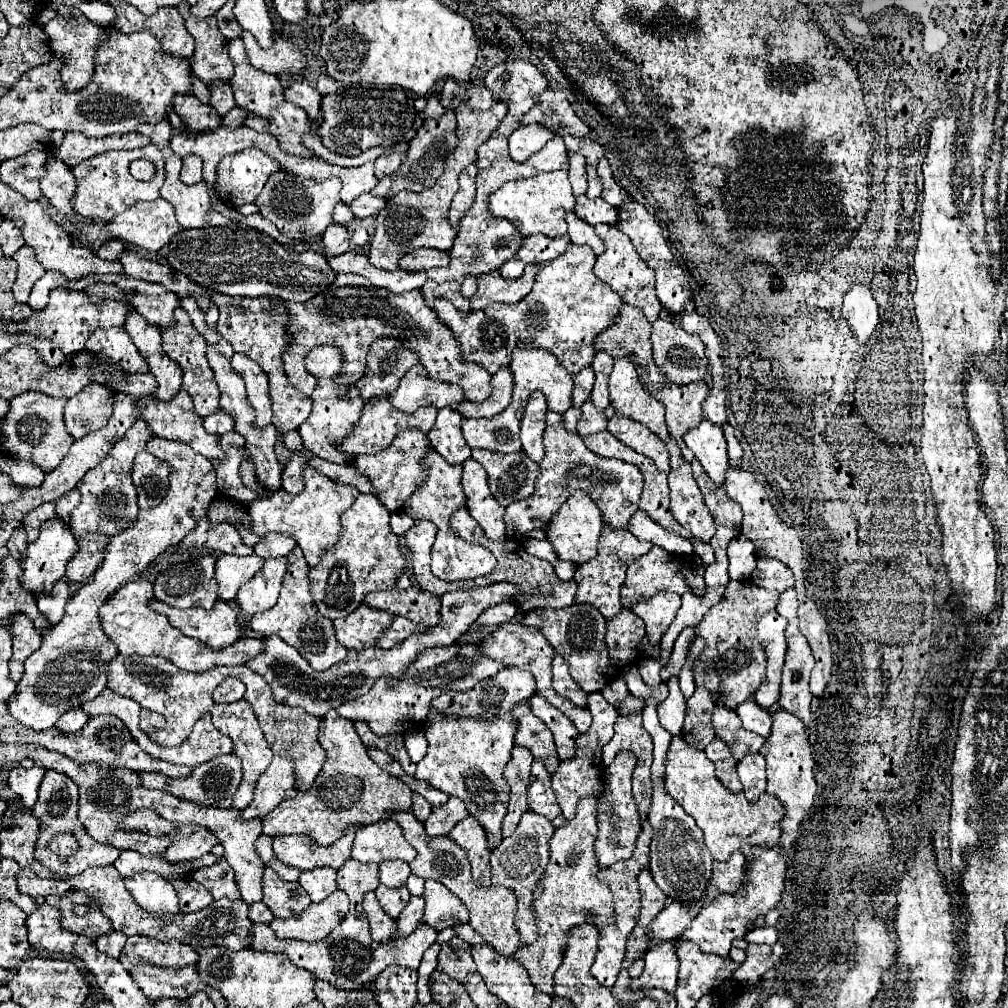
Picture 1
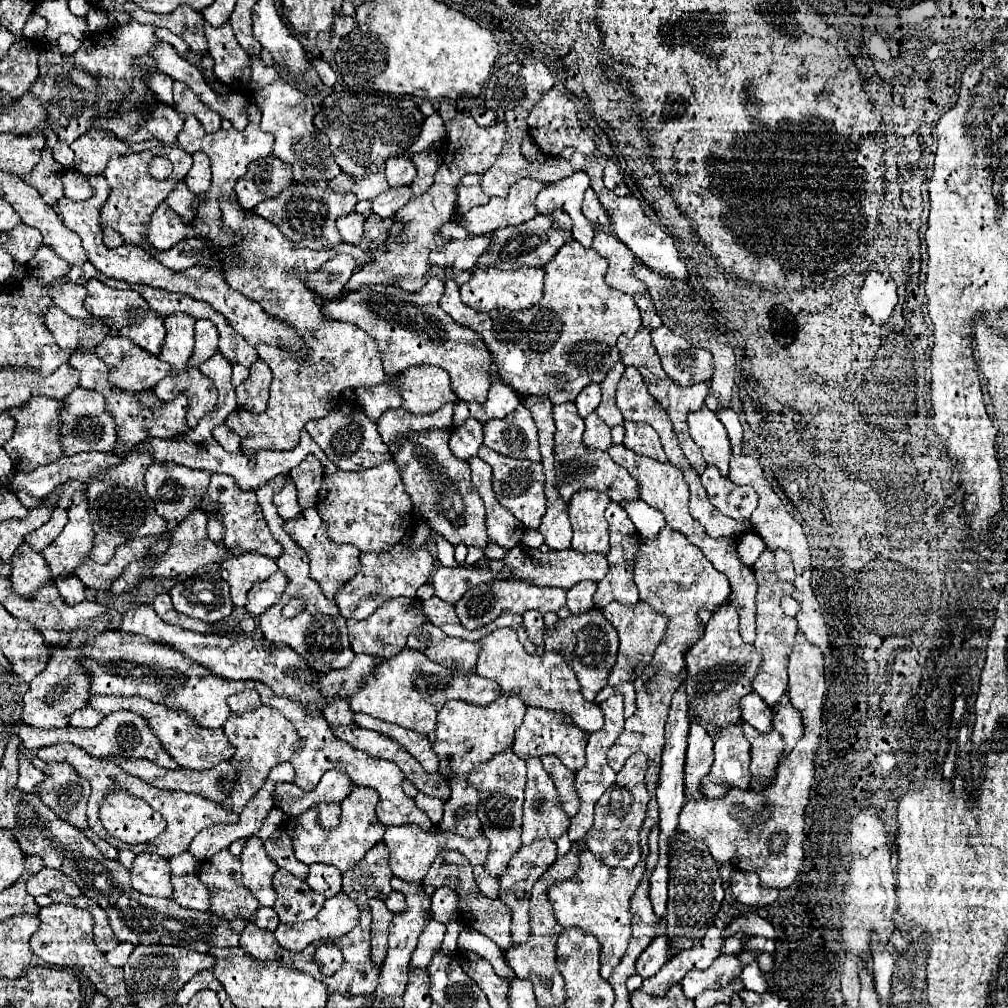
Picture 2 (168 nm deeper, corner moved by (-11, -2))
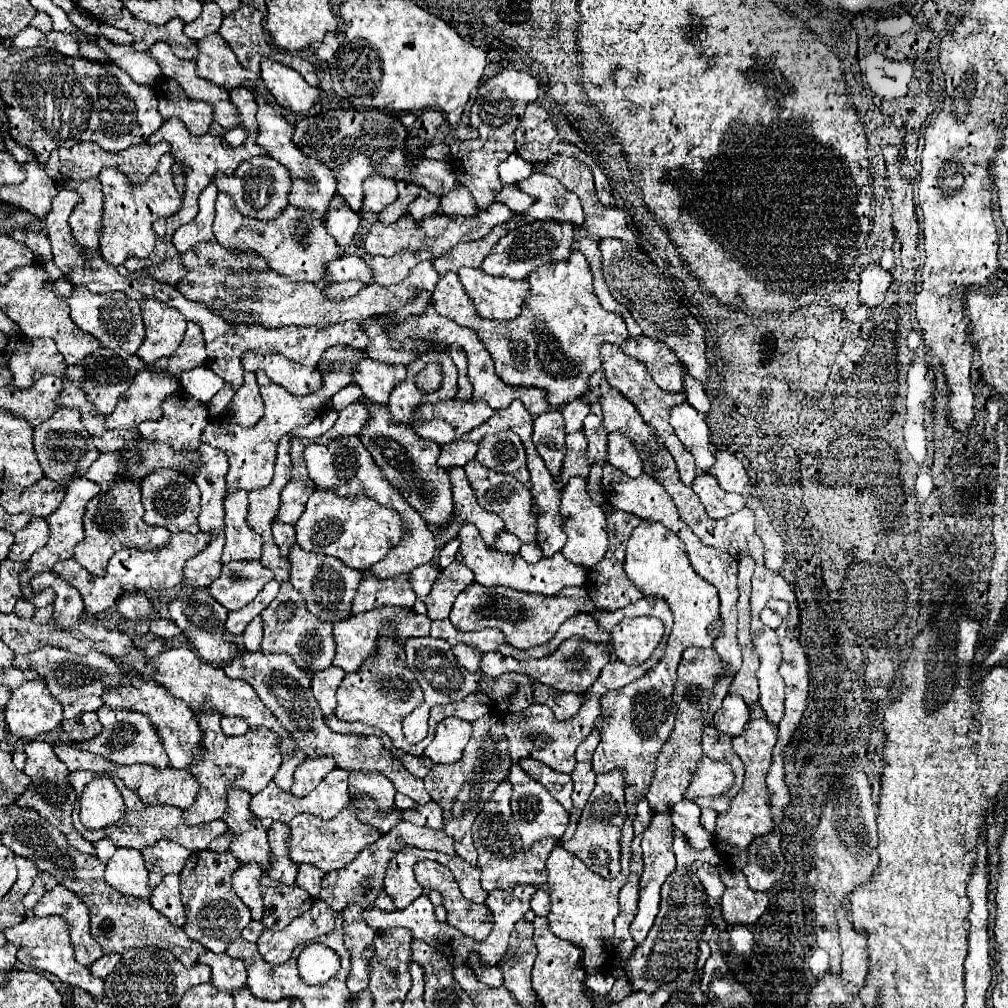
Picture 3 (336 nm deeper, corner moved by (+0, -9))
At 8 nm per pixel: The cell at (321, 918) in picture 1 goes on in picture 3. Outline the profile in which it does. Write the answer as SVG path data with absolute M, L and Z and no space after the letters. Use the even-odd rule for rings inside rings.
M316 900L314 906L296 918L284 930L264 930L258 938L258 950L270 964L284 964L296 946L310 944L334 928L334 910L324 900Z

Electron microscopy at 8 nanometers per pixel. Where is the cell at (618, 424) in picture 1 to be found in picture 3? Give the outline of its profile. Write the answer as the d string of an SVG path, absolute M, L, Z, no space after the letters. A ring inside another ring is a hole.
M620 432L608 434L608 462L632 478L640 476L644 470L644 462L636 446L632 446L632 442L628 442L628 438Z

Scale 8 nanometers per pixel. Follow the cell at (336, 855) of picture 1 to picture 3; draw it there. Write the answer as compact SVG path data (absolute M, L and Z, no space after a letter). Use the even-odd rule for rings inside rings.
M350 802L338 816L332 820L316 818L312 814L298 814L290 820L290 858L296 864L312 864L322 872L332 872L348 866L362 848L370 846L380 838L380 832L374 826L358 822L358 812L354 802Z

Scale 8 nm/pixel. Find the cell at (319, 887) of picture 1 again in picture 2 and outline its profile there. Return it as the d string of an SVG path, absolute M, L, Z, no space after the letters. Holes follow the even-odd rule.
M311 865L305 881L315 893L323 895L325 899L341 891L341 873L331 865Z

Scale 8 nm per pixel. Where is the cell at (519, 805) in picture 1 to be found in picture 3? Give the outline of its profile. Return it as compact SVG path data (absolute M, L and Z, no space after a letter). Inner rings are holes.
M514 764L510 768L510 782L514 786L514 794L512 794L512 814L514 814L514 822L518 826L520 832L520 840L522 840L522 848L530 850L530 846L542 838L560 838L564 834L564 830L568 828L568 812L560 806L560 802L556 802L550 792L536 782L534 778L530 778L528 774L524 774L524 770Z

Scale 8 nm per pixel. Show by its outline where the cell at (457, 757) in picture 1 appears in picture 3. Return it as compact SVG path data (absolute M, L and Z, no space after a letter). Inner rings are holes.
M504 778L496 790L492 792L492 798L486 802L482 814L472 826L474 834L474 846L478 850L478 868L482 872L480 884L484 890L496 890L496 888L508 888L514 884L544 884L546 882L546 860L558 840L554 838L544 838L536 850L524 852L520 846L520 836L516 830L516 824L512 820L510 812L510 798L512 798L512 784L508 778Z

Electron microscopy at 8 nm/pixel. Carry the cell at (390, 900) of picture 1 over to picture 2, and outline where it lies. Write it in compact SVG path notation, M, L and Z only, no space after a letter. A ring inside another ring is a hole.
M395 891L389 895L389 899L385 901L385 905L387 905L395 915L397 915L399 911L403 911L403 907L407 907L407 905L405 905L405 897L399 895L399 893L395 893Z

